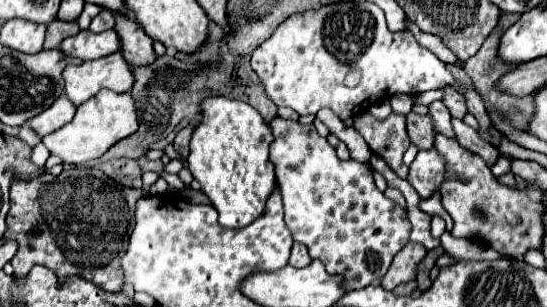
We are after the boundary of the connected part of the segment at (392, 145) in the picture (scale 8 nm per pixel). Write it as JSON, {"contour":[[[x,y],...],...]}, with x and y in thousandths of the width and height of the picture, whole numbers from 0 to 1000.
{"contour":[[[660,365],[645,384],[645,417],[667,450],[678,495],[700,515],[729,580],[744,573],[737,502],[751,463],[737,371],[715,365],[704,391],[689,391],[678,365]]]}

